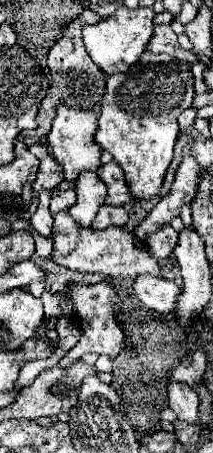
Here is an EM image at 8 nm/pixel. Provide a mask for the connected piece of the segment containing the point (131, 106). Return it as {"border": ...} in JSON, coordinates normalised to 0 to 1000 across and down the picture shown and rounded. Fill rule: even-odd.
{"border":[[[685,115],[667,132],[592,163],[507,168],[479,252],[460,260],[451,313],[507,331],[592,384],[610,428],[695,442],[751,424],[770,384],[808,358],[808,331],[836,305],[836,256],[911,221],[911,168],[864,137],[742,137]]]}

